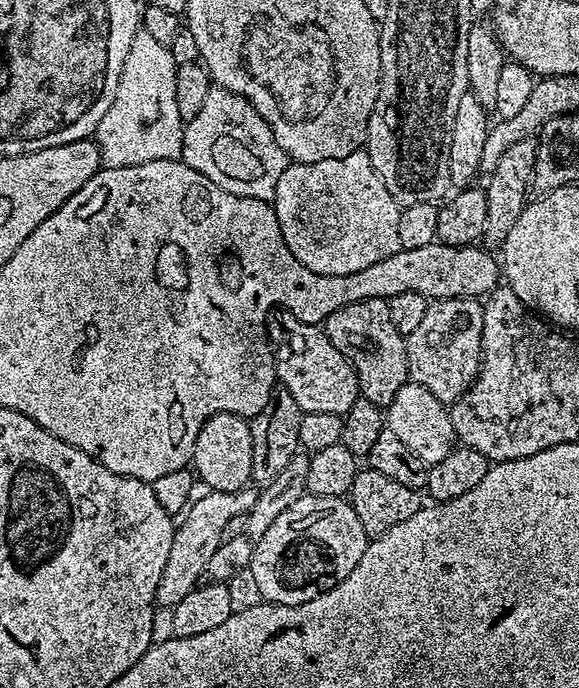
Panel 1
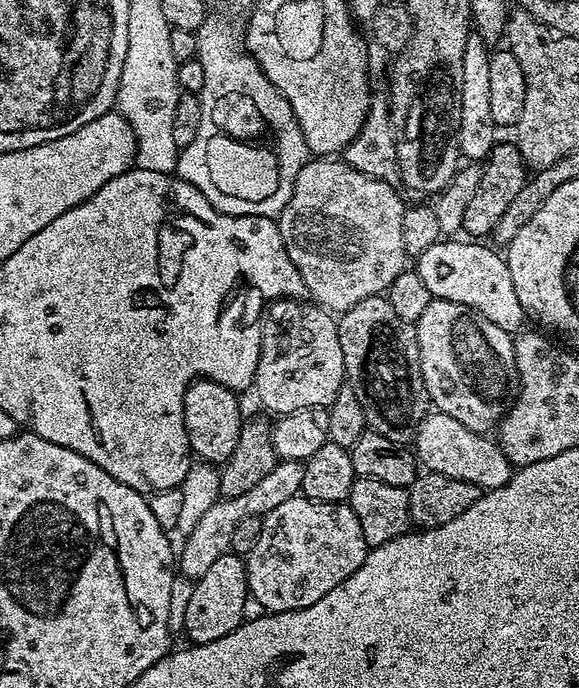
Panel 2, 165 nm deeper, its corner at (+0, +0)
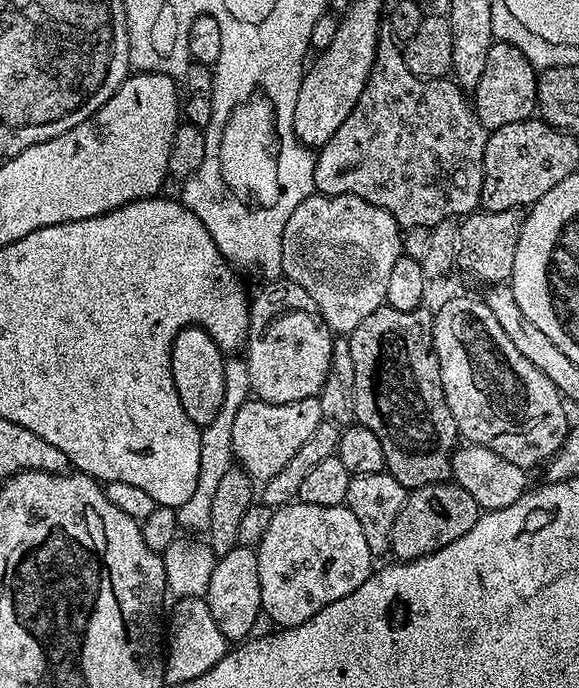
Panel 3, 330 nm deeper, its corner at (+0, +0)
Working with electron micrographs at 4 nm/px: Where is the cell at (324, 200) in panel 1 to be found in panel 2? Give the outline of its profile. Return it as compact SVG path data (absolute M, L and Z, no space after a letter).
M340 158L309 159L308 163L302 166L302 170L298 170L298 178L292 183L290 198L278 217L282 242L286 242L286 254L290 254L290 262L294 262L294 266L298 266L298 274L302 274L302 282L306 282L308 296L320 307L327 308L333 314L345 312L350 306L371 296L387 293L390 282L394 282L394 278L398 278L398 274L405 271L406 253L402 246L402 214L406 204L405 201L400 201L399 194L391 188L392 186L387 180L379 180L354 170Z

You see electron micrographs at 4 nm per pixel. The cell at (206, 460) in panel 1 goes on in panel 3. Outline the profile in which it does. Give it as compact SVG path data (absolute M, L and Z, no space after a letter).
M190 327L184 328L174 338L172 343L172 373L174 374L174 390L178 390L178 402L182 402L182 410L190 422L196 424L197 429L205 428L210 422L214 422L214 417L218 415L218 410L222 406L222 390L226 386L224 377L225 353L222 354L222 345L214 342L214 338L204 328Z

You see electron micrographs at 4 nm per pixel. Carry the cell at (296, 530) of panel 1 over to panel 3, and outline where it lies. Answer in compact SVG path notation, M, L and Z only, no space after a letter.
M293 502L275 509L256 557L262 590L260 607L280 628L296 628L314 618L330 602L338 602L338 598L358 590L374 571L366 534L362 534L358 518L344 504L310 506Z

